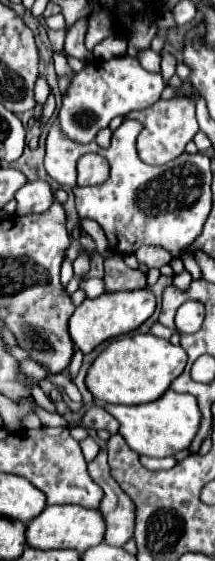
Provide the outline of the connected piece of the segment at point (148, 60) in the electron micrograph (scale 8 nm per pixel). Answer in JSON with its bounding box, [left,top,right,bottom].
[138,49,160,71]

